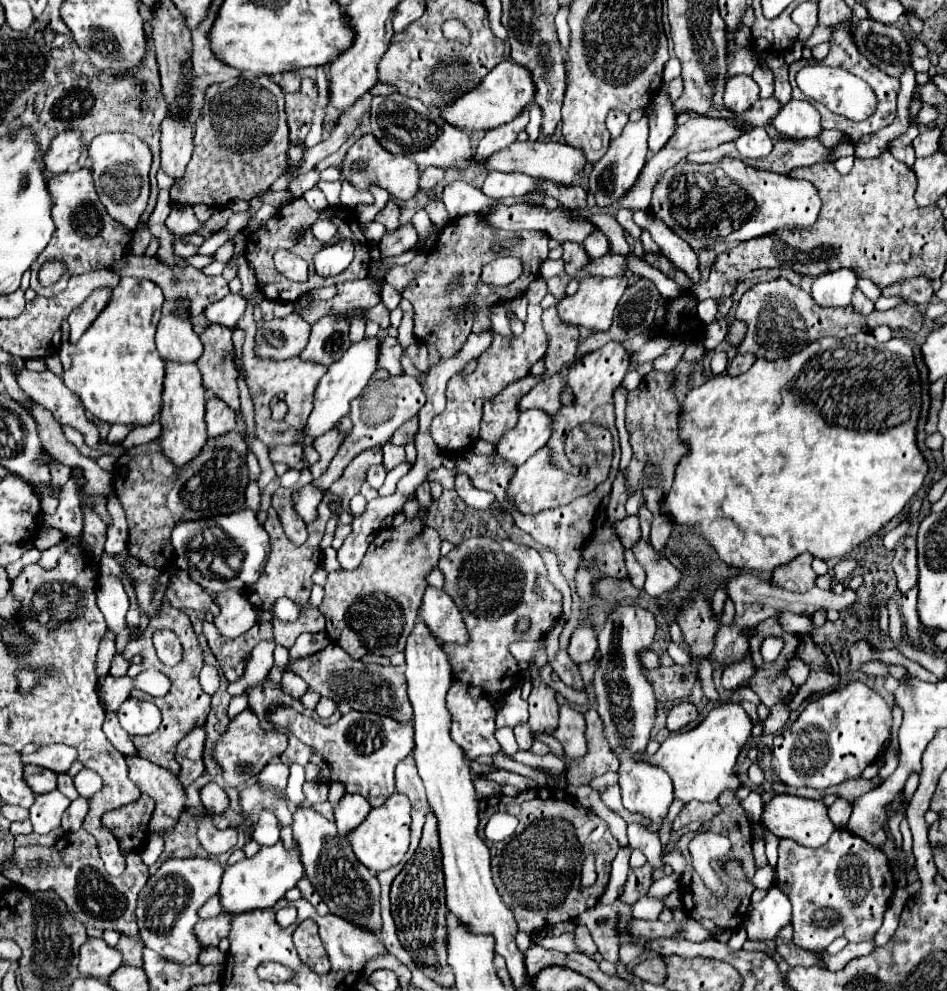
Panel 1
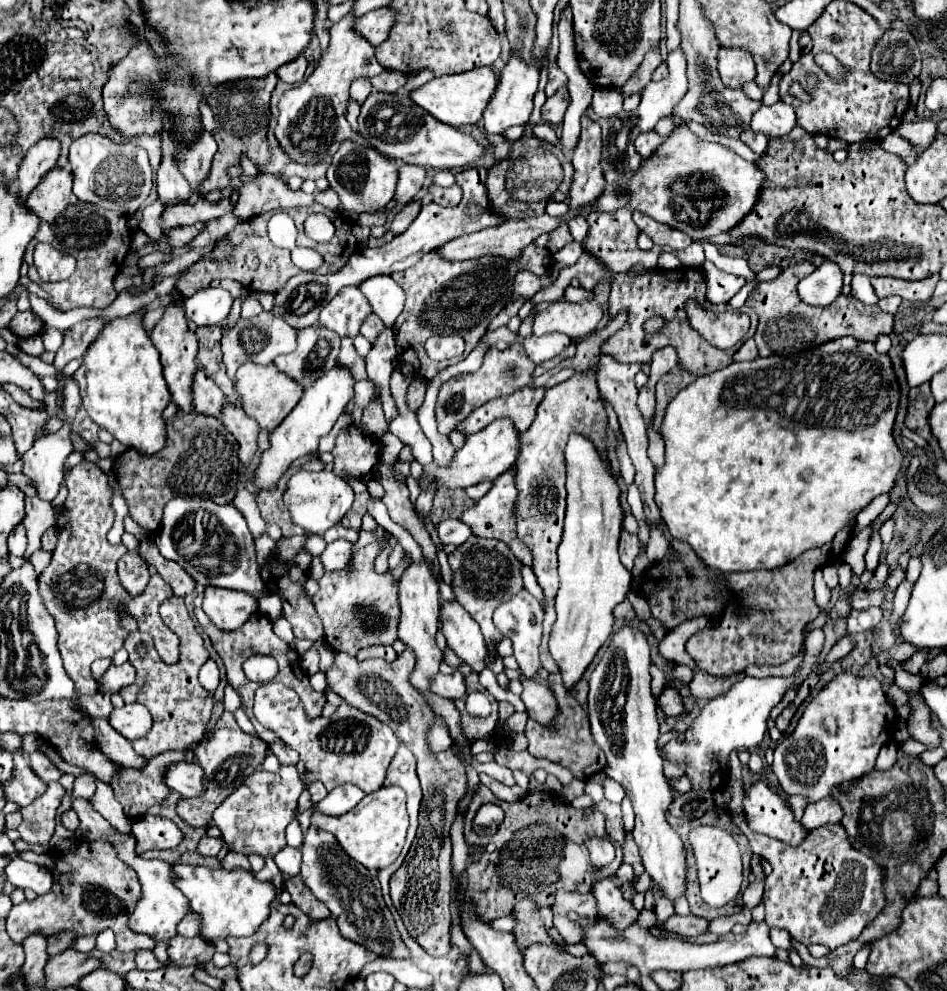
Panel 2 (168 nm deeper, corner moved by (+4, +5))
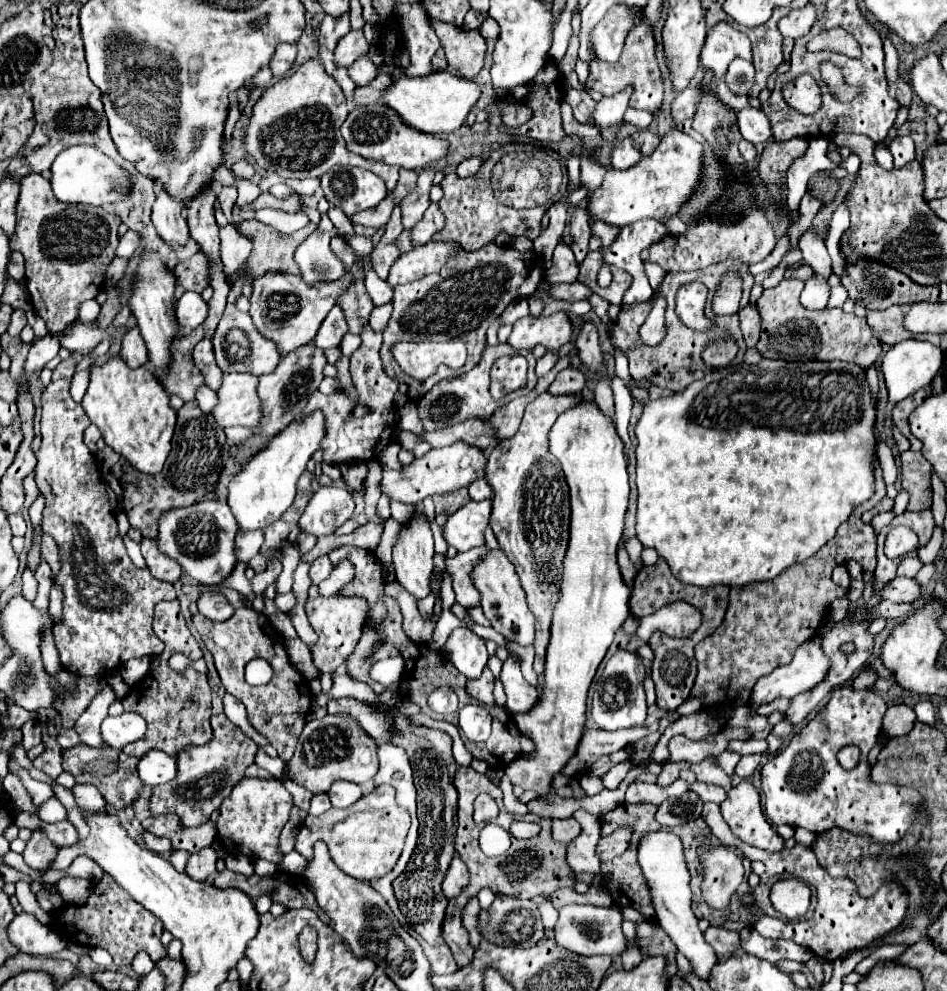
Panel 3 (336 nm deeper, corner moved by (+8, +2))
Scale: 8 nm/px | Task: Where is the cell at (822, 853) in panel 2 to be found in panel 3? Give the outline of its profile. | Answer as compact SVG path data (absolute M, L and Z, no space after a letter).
M705 803L703 805L703 819L705 823L711 827L713 835L719 837L721 843L725 845L735 845L741 847L741 851L745 853L745 857L749 859L757 859L765 863L765 873L761 875L761 883L767 883L771 877L777 877L781 873L791 873L795 877L803 877L803 881L807 881L809 885L813 885L817 889L817 909L813 913L813 917L809 921L793 921L793 923L785 923L781 919L775 917L763 917L759 919L759 923L753 925L753 929L757 929L763 937L771 937L771 939L791 939L803 947L807 947L809 951L813 951L817 957L821 957L823 961L835 961L839 957L843 957L845 953L853 953L865 945L869 945L875 937L883 937L889 931L897 929L903 921L905 921L905 909L907 909L907 891L897 883L885 883L873 897L861 897L855 883L851 883L847 877L839 877L833 879L817 861L815 853L811 847L805 847L801 843L797 843L791 849L783 849L779 853L767 853L763 849L755 849L749 847L747 843L743 843L741 839L735 839L731 827L727 827L719 805L715 803Z

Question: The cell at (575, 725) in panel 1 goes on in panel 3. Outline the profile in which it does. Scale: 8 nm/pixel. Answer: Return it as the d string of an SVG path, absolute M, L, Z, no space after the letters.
M511 657L503 663L503 671L501 671L499 679L501 679L505 693L507 693L509 711L527 713L539 701L539 691L523 679L519 663L515 663Z

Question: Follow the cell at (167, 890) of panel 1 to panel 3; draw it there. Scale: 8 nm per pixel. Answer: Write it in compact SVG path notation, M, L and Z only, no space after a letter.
M245 777L233 787L231 795L223 799L219 807L219 819L217 819L219 839L231 853L243 853L251 859L281 863L285 855L279 851L279 835L283 825L289 821L293 805L295 805L293 797L285 789L281 779Z

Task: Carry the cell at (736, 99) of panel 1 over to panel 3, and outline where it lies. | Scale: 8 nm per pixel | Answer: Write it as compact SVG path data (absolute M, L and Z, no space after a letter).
M717 23L707 33L707 41L701 51L701 65L713 69L717 79L723 79L731 59L737 57L751 61L751 45L747 35L735 31L727 23Z

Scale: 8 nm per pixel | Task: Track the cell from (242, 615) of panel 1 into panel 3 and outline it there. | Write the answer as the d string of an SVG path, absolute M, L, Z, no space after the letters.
M201 593L201 597L197 599L197 607L199 613L211 621L227 621L235 613L231 603L217 593Z

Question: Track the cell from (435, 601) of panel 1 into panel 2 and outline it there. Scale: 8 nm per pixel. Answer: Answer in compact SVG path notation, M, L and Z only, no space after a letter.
M443 602L441 618L447 646L475 672L481 672L487 666L487 648L479 624L457 602Z

